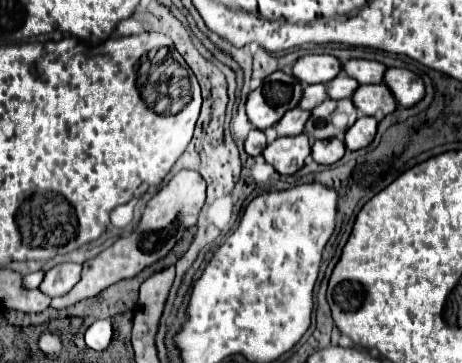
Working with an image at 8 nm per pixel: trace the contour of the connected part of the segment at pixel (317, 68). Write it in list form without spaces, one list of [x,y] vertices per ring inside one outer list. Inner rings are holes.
[[[331,54],[303,56],[293,66],[293,76],[303,84],[323,84],[341,72],[341,60]]]

